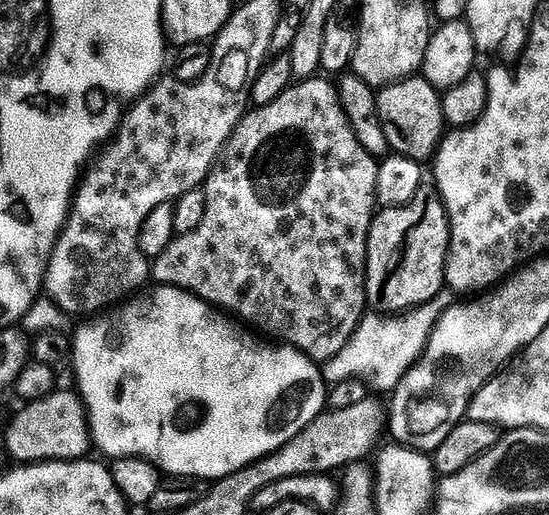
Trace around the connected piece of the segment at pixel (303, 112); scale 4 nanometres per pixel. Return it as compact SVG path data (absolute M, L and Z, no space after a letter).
M316 75L293 83L281 96L273 99L273 103L260 105L244 113L238 127L232 131L227 141L221 160L211 170L202 186L205 195L205 219L201 219L201 227L197 227L197 231L189 231L189 235L176 236L175 240L169 243L169 247L165 247L163 254L154 258L151 266L151 277L156 286L171 285L174 289L185 289L216 309L234 315L240 322L256 330L264 329L268 338L299 349L316 363L326 363L333 359L333 355L337 355L337 351L341 351L341 347L349 343L355 328L368 312L367 244L371 224L377 212L375 196L379 175L379 161L372 153L365 151L365 147L359 142L351 120L339 101L338 88L332 82L330 85L321 78L322 76Z

